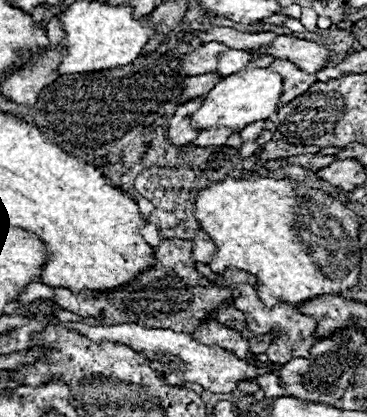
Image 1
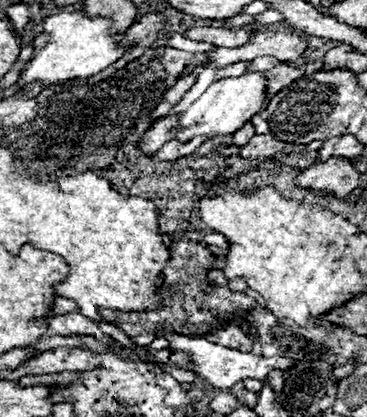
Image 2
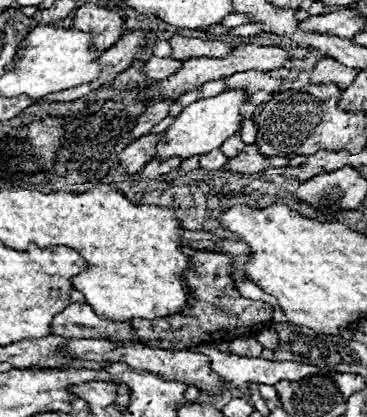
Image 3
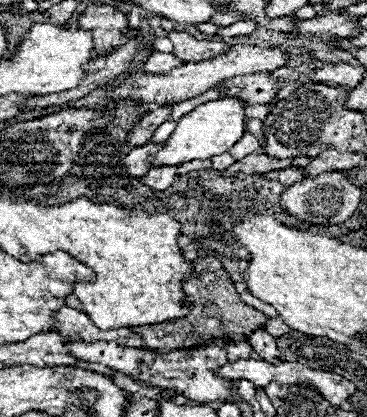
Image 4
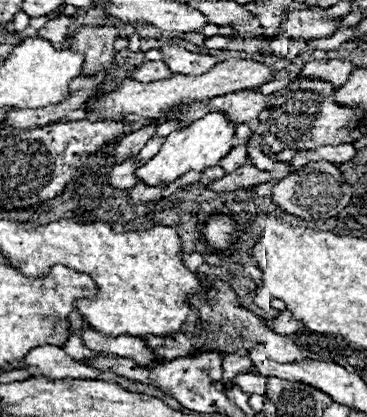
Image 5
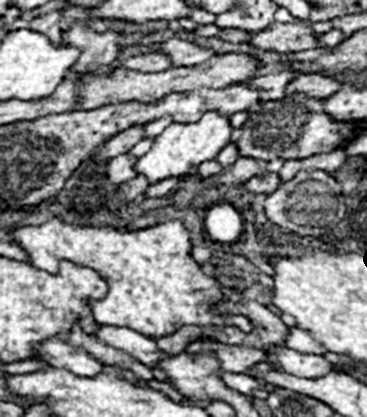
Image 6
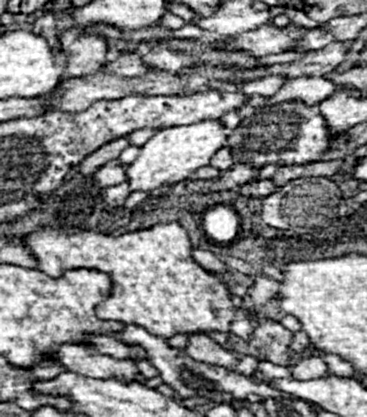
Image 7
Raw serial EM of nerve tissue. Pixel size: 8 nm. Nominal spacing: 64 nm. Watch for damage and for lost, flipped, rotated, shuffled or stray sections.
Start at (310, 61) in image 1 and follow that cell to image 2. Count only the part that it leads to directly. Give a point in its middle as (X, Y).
(286, 48)

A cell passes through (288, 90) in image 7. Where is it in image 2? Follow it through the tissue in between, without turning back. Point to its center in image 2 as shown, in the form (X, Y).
(342, 57)

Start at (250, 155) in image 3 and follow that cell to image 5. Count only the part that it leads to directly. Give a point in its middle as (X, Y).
(248, 177)

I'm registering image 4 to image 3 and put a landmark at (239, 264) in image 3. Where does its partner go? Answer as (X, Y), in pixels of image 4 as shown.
(226, 264)

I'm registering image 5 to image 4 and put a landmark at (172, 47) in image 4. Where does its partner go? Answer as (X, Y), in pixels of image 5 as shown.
(172, 58)

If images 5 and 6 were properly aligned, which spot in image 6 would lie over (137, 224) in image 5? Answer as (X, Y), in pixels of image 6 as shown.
(142, 216)

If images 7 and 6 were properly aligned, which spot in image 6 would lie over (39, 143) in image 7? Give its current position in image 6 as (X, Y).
(41, 143)

